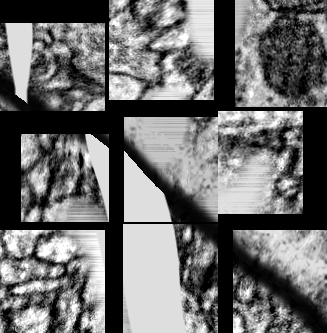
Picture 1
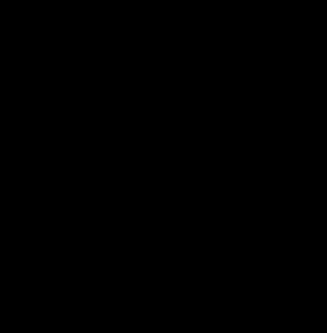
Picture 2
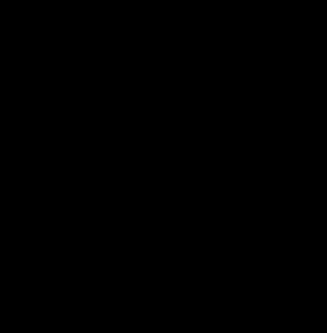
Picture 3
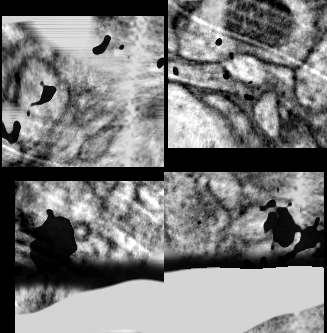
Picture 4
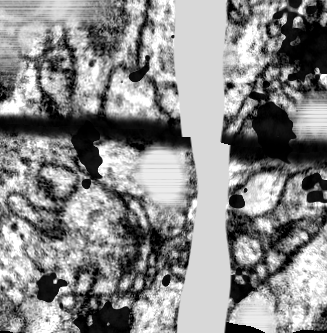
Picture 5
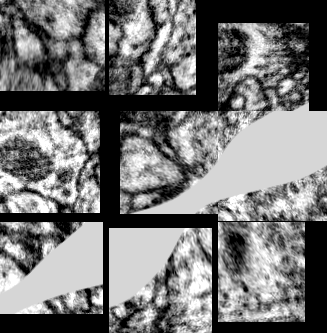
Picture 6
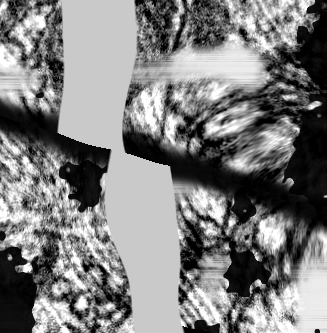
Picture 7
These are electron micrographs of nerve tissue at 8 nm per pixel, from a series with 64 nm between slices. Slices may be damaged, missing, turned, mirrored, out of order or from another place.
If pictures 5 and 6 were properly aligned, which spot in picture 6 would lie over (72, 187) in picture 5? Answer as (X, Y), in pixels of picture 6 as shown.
(200, 237)

